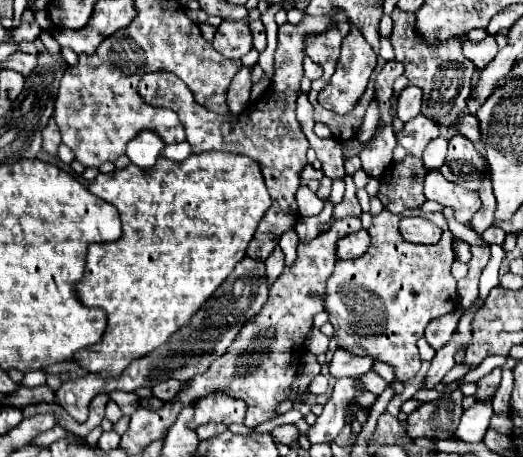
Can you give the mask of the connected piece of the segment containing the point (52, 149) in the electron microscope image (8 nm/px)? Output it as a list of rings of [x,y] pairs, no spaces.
[[[51,117],[49,127],[45,127],[45,129],[43,129],[43,151],[45,151],[45,153],[49,153],[51,157],[57,157],[59,143],[61,143],[61,135],[59,135],[59,129],[55,127],[53,117]]]

